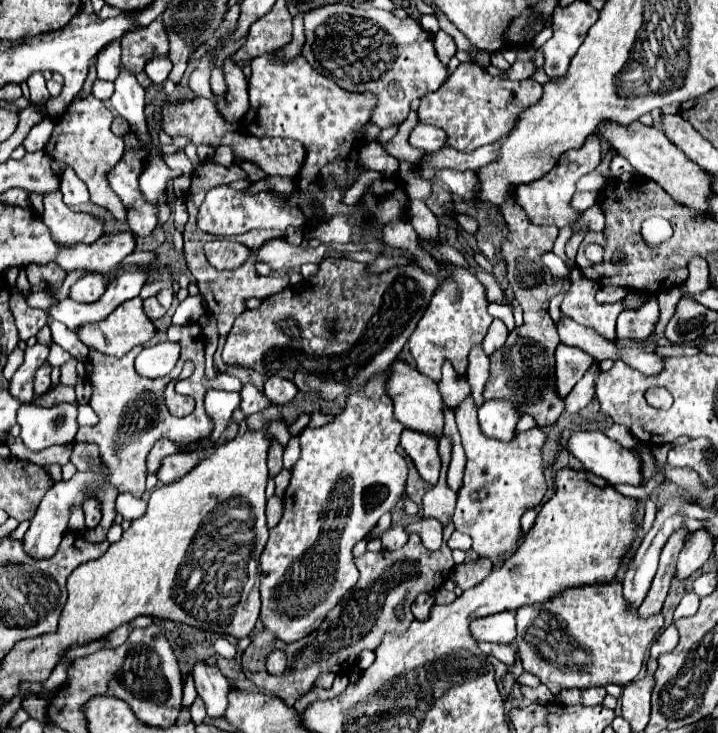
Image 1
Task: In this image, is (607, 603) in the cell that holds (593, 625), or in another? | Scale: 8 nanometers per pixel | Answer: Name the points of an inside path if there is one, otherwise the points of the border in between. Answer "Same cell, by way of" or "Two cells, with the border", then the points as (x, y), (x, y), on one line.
Same cell, by way of (609, 613)

